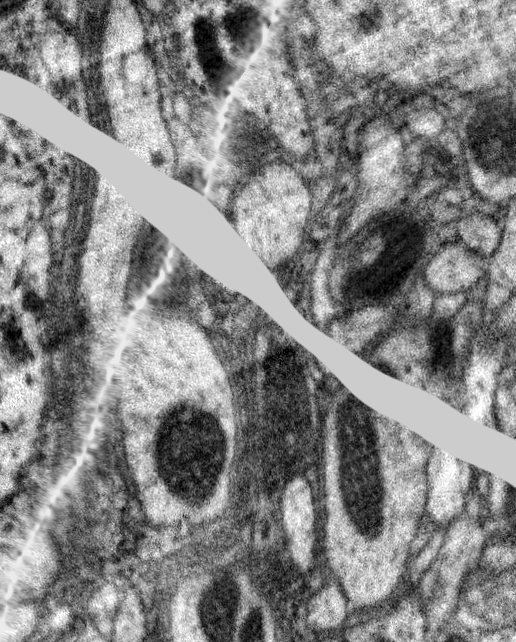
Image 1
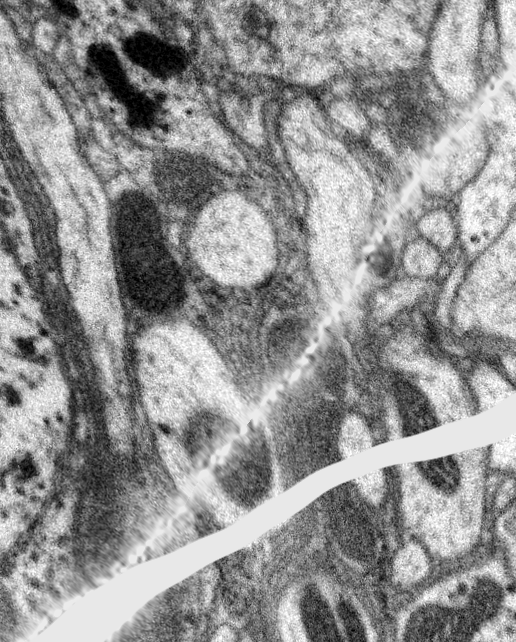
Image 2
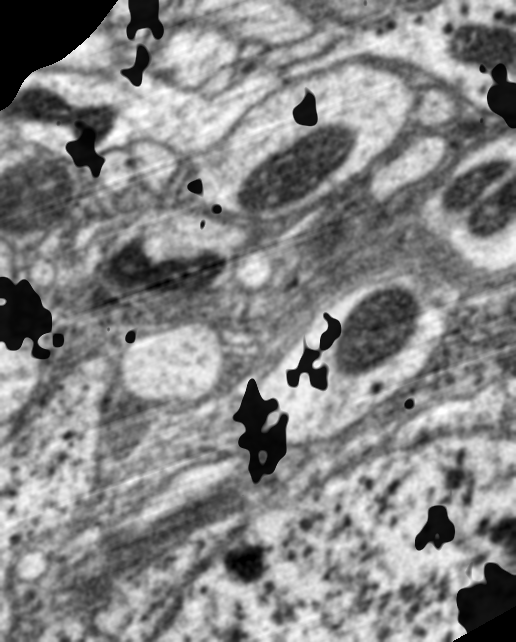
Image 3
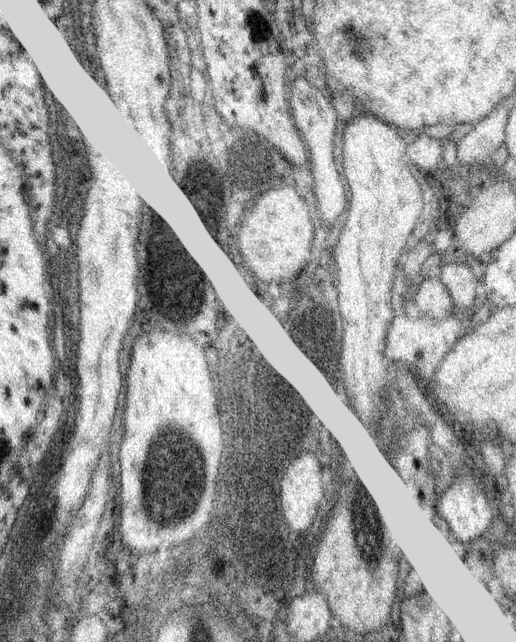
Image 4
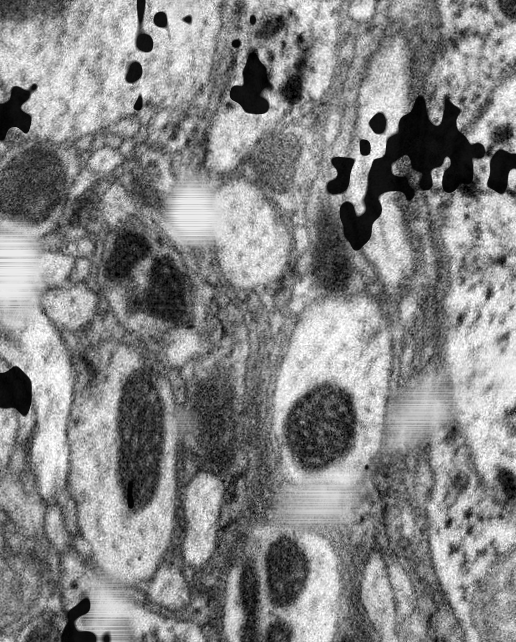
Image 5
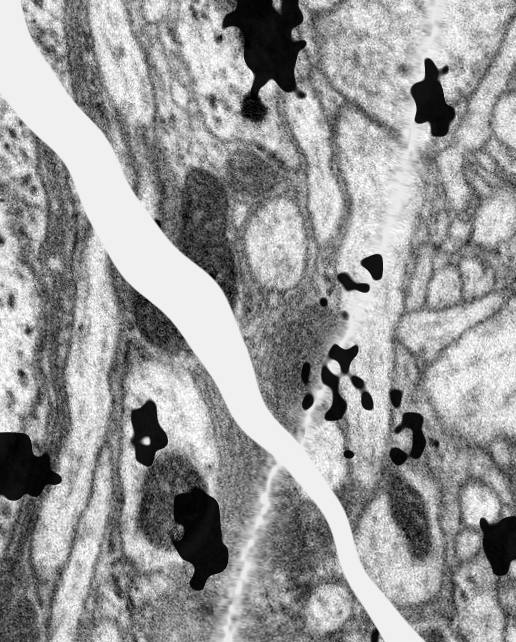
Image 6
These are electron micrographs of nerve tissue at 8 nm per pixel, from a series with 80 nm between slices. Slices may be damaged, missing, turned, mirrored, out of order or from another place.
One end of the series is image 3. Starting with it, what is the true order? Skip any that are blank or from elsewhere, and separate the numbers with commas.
3, 5, 1, 2, 4, 6

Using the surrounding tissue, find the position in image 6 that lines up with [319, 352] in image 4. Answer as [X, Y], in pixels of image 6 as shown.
[314, 359]

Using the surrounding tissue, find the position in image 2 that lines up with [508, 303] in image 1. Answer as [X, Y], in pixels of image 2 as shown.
[475, 271]

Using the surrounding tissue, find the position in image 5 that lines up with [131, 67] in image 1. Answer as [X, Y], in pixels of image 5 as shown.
[387, 78]

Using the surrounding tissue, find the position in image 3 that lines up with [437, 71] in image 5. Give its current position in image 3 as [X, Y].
[122, 594]

